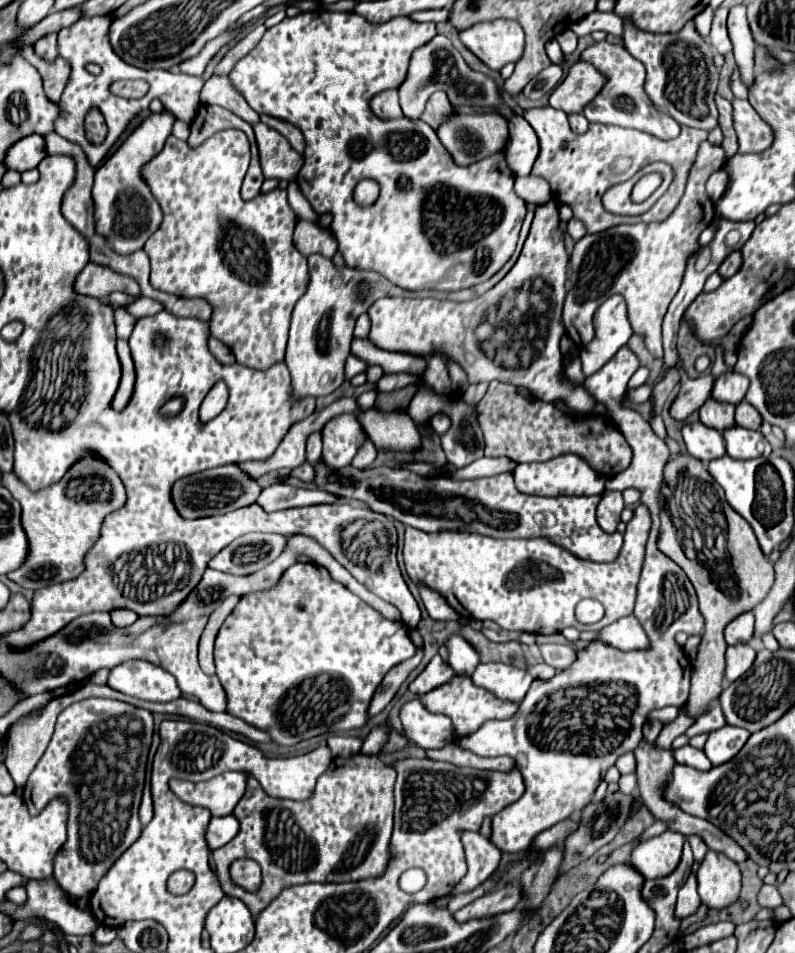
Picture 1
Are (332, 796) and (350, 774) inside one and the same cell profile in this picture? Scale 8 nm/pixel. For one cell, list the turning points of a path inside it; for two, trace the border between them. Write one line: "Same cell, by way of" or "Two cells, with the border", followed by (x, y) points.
Same cell, by way of (333, 781)

